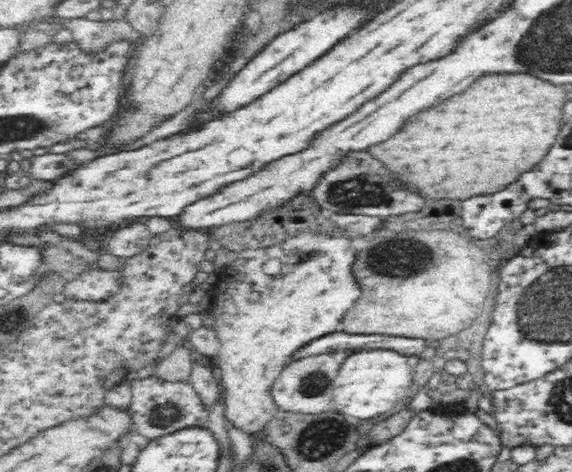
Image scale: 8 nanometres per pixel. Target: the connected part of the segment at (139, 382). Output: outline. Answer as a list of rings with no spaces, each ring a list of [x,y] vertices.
[[[161,376],[147,378],[135,378],[130,380],[132,390],[132,402],[127,413],[135,420],[135,430],[145,438],[163,438],[171,432],[191,427],[207,428],[207,416],[209,408],[202,403],[202,397],[195,391],[193,384],[175,380],[163,380]]]

